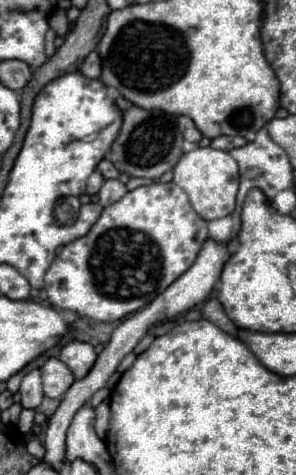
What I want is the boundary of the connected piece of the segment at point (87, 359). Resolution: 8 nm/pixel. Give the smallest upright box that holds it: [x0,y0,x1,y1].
[59,341,97,379]

